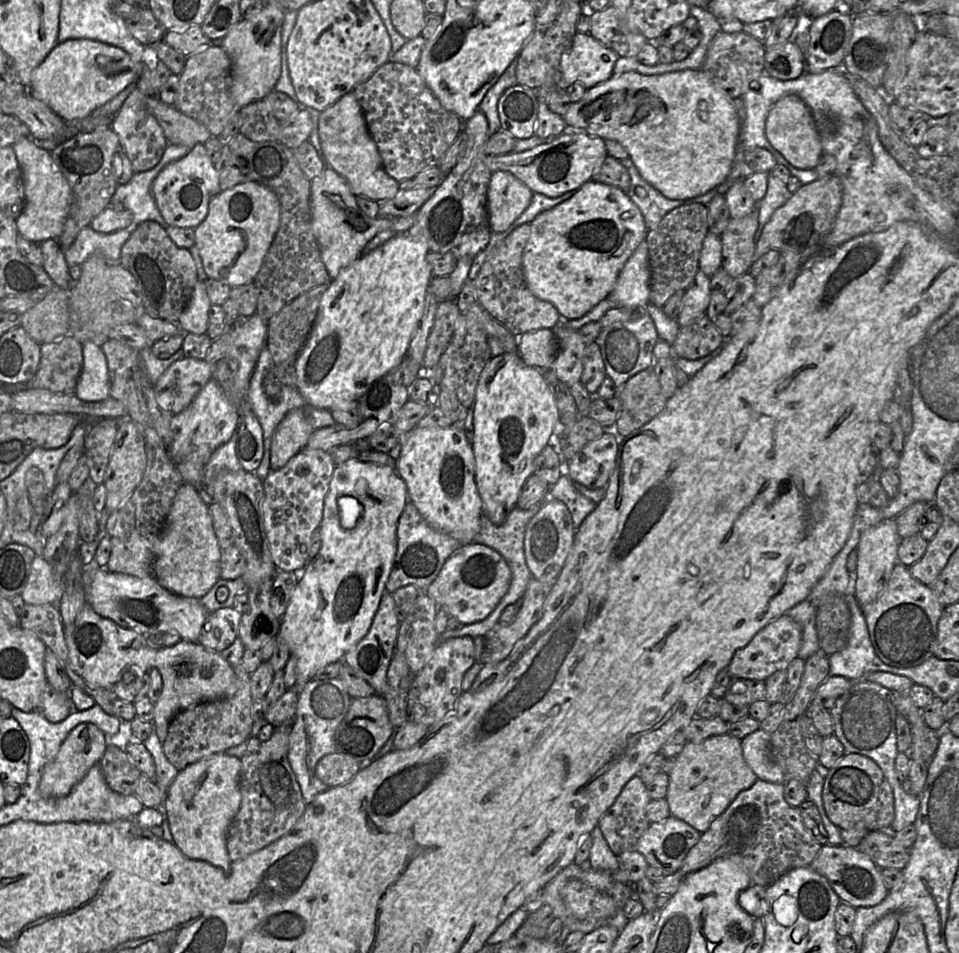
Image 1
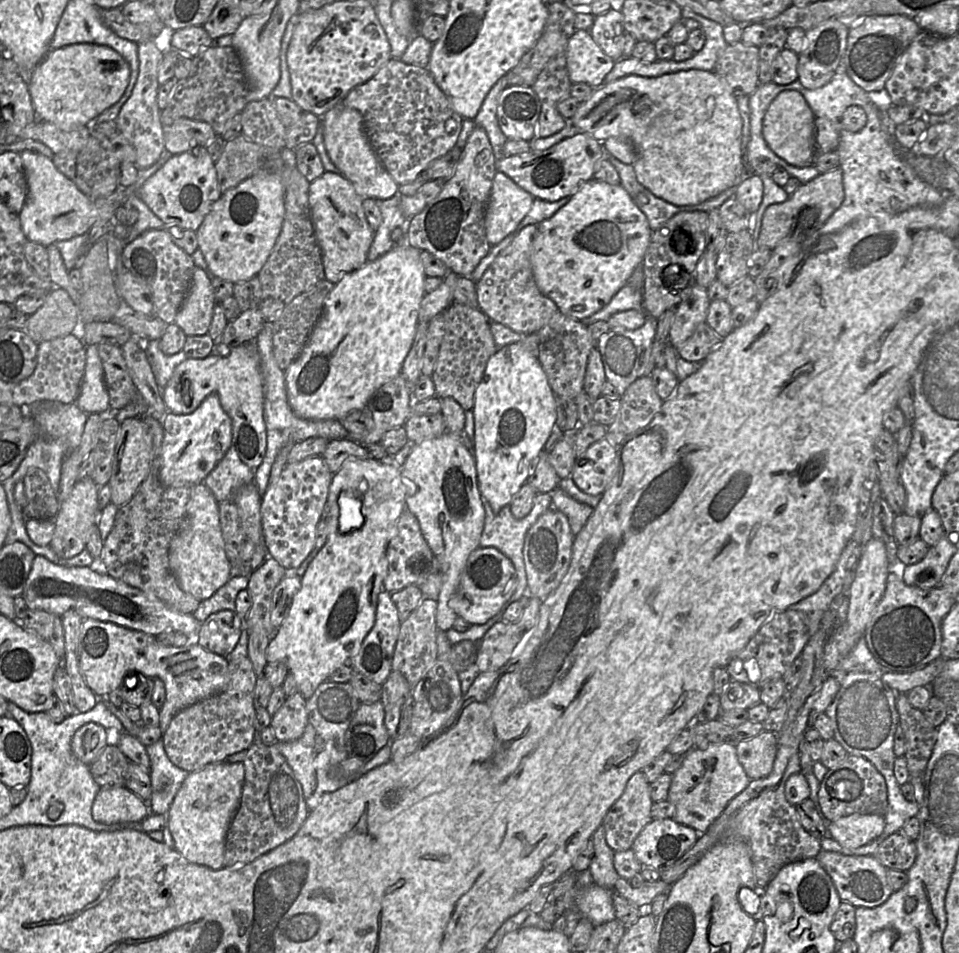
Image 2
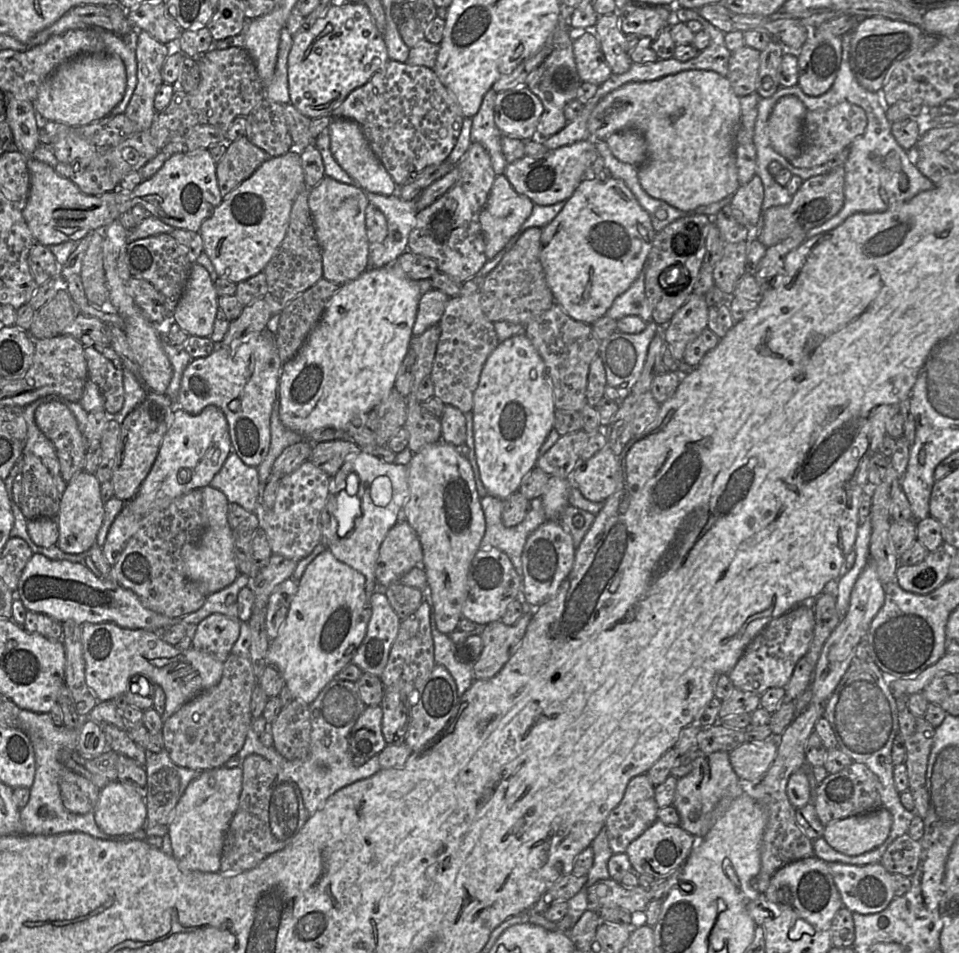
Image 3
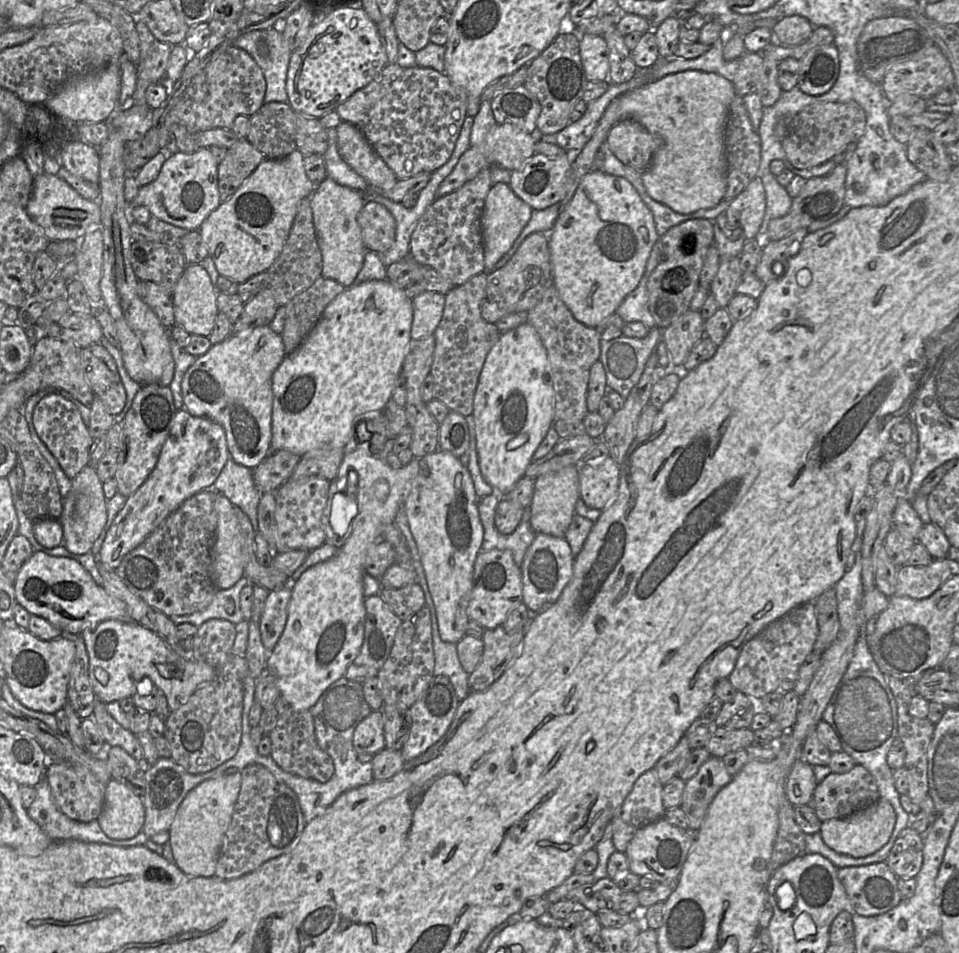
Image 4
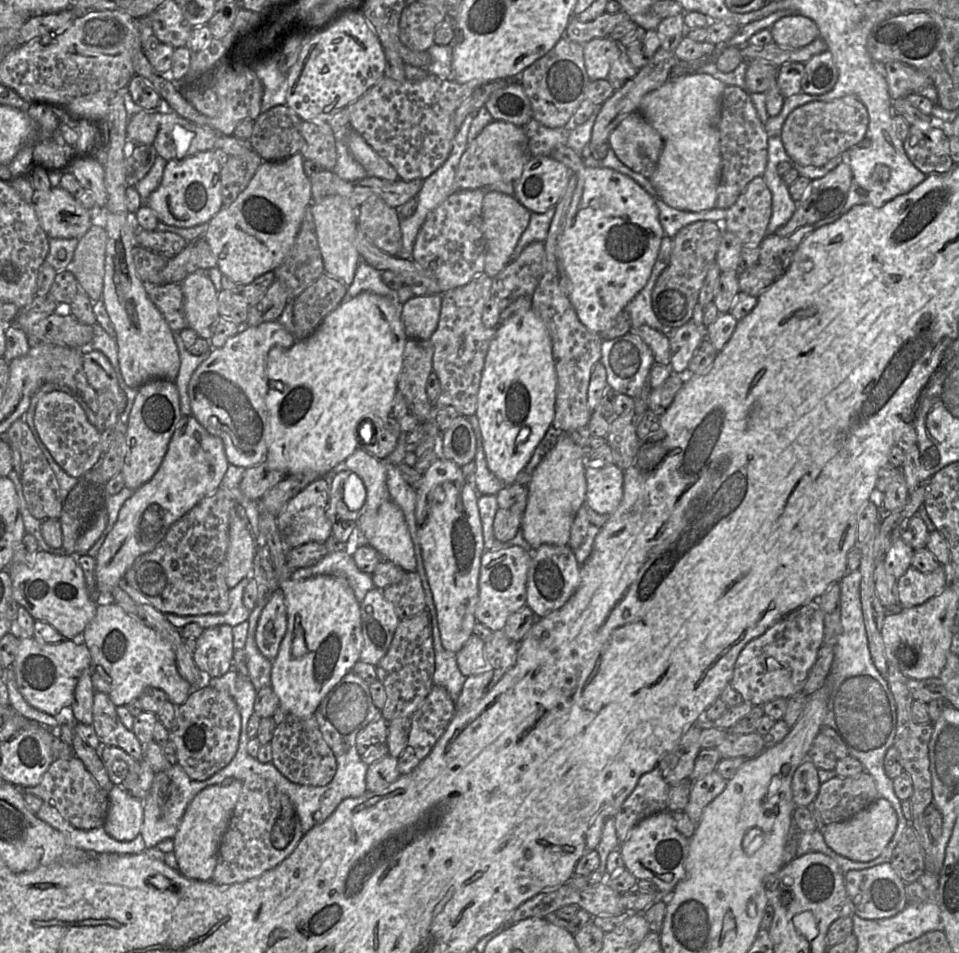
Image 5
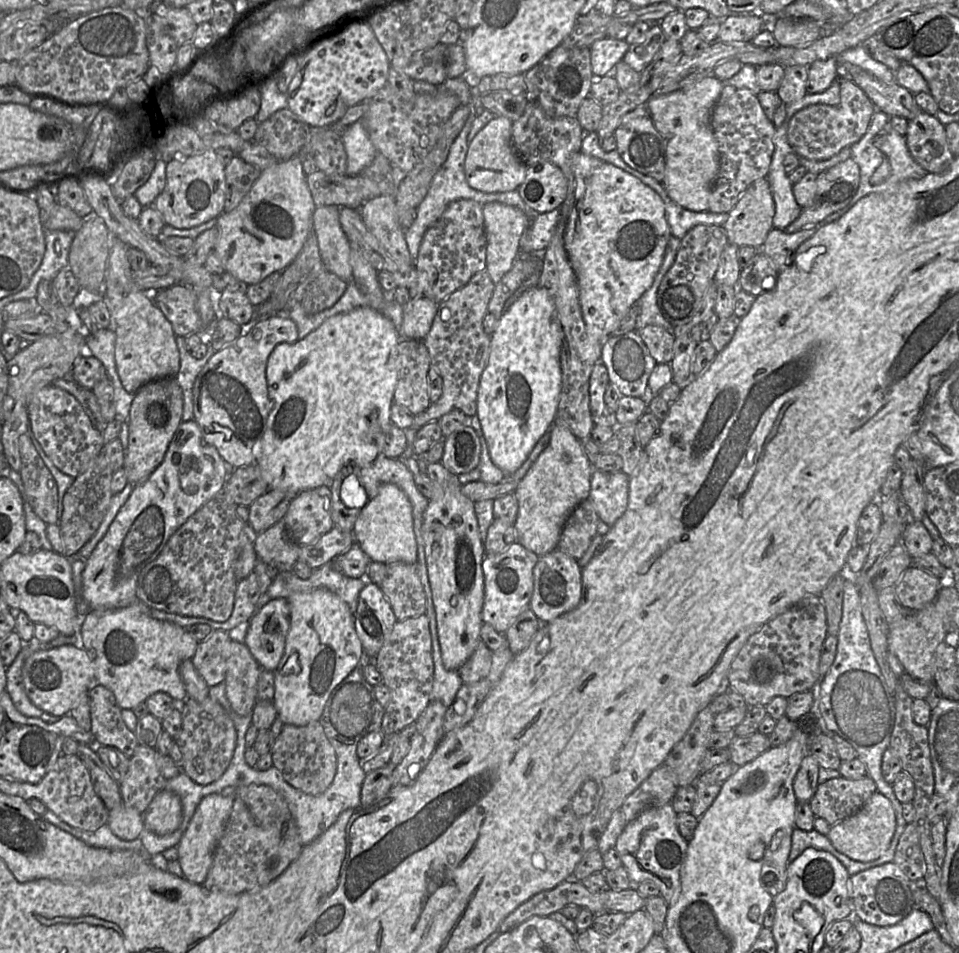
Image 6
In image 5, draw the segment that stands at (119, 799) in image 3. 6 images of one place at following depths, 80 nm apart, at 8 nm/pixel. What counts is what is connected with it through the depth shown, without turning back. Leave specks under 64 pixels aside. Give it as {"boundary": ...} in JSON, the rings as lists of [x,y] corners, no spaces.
{"boundary":[[[114,785],[108,794],[109,810],[104,829],[117,841],[130,842],[141,835],[144,823],[144,803],[127,790]]]}

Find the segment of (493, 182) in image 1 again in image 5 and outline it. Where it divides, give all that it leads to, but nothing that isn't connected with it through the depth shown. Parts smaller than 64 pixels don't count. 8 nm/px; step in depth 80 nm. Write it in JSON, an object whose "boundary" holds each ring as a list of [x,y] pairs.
{"boundary":[[[487,191],[482,204],[483,233],[486,240],[484,272],[491,278],[510,262],[513,251],[530,222],[531,212],[512,195]]]}

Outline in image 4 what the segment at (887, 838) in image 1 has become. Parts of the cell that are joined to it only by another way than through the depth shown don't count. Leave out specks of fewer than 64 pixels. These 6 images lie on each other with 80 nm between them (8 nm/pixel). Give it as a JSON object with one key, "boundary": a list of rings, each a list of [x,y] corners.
{"boundary":[[[907,827],[900,832],[885,862],[898,878],[915,878],[923,863],[923,847],[922,836]]]}

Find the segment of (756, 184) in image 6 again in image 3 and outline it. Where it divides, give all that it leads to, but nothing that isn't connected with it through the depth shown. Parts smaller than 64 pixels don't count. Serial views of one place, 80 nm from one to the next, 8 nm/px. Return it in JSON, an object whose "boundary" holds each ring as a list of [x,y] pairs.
{"boundary":[[[754,175],[745,185],[733,194],[730,201],[732,209],[739,209],[748,221],[749,230],[757,225],[764,200],[764,187],[759,176]]]}

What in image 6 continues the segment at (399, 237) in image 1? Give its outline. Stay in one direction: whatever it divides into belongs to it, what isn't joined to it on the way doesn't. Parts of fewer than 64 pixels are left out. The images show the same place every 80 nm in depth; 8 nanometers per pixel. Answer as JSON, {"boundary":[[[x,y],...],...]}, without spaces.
{"boundary":[[[358,307],[348,313],[337,314],[328,318],[304,339],[295,343],[280,343],[273,349],[266,367],[268,395],[272,402],[272,408],[267,418],[263,437],[253,447],[253,454],[256,459],[254,464],[259,467],[262,478],[270,490],[281,489],[300,493],[322,485],[331,488],[332,481],[344,466],[346,468],[362,468],[373,465],[378,455],[382,454],[386,434],[391,423],[391,406],[398,381],[397,346],[399,341],[400,335],[390,319],[370,307]]]}

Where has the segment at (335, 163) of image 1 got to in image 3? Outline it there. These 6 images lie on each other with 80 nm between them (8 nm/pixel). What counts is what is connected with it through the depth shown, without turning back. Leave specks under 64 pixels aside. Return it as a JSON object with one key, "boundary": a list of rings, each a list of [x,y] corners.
{"boundary":[[[333,117],[329,126],[330,150],[340,167],[366,193],[376,193],[385,196],[397,194],[399,187],[376,157],[367,142],[361,127],[353,120]]]}

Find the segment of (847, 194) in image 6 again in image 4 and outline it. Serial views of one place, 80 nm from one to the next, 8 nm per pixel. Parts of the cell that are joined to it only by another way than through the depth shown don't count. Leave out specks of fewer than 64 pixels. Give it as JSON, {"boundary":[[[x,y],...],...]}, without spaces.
{"boundary":[[[837,164],[827,175],[806,180],[799,195],[793,198],[790,211],[783,217],[770,220],[767,228],[767,240],[781,240],[800,228],[807,228],[814,222],[827,220],[836,215],[844,203],[846,174],[845,165]]]}

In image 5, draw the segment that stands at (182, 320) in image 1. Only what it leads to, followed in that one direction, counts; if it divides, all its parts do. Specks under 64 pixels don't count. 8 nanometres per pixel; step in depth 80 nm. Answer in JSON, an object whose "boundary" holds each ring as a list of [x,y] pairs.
{"boundary":[[[197,269],[187,275],[180,283],[183,293],[184,314],[188,328],[194,330],[199,337],[211,339],[219,319],[218,292],[203,269]]]}

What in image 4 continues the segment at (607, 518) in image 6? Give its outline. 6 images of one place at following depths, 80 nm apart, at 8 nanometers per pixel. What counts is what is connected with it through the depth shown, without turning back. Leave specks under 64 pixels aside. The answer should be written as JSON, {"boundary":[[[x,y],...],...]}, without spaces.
{"boundary":[[[611,456],[579,465],[580,498],[590,508],[604,510],[616,497],[619,483],[620,466]]]}

